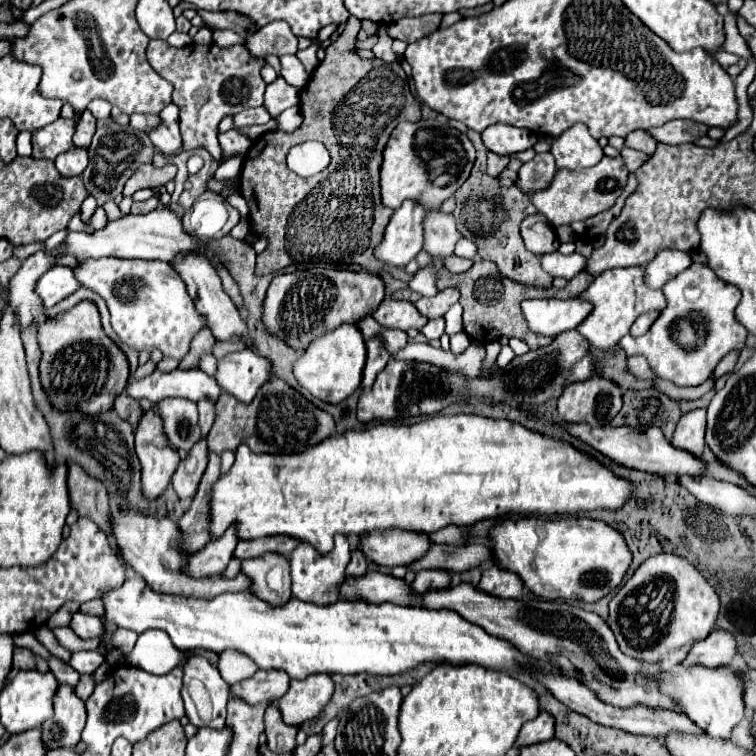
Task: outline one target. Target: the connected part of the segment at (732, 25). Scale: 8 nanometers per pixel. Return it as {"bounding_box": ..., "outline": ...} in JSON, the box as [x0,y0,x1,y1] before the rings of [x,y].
{"bounding_box":[718,4,752,60],"outline":[[[720,4],[718,12],[724,16],[724,22],[726,22],[726,26],[724,26],[724,30],[726,30],[724,50],[726,50],[726,52],[732,52],[732,54],[736,54],[736,56],[740,56],[740,58],[744,58],[744,60],[748,60],[748,58],[752,56],[752,52],[750,52],[746,40],[740,36],[738,28],[736,28],[736,16],[728,10],[726,4],[724,4],[724,6]]]}

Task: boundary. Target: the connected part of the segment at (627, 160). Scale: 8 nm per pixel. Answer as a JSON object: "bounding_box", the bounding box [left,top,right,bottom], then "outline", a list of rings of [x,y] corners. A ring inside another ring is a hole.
{"bounding_box":[620,148,648,172],"outline":[[[622,148],[620,156],[622,156],[622,160],[630,172],[636,172],[648,160],[648,154],[644,154],[640,150],[632,150],[632,148]]]}

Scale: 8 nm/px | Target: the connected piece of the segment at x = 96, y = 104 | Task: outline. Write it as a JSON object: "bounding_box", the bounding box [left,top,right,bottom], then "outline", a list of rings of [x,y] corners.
{"bounding_box":[86,98,112,118],"outline":[[[100,98],[92,100],[92,102],[86,106],[86,110],[90,110],[94,118],[110,118],[110,108],[112,108],[112,106],[110,106],[106,100],[100,100]]]}

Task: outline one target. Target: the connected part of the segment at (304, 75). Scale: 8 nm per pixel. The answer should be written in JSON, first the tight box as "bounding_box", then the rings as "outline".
{"bounding_box":[280,55,310,88],"outline":[[[296,55],[280,56],[280,76],[294,88],[304,88],[304,84],[310,80],[310,75],[304,70],[304,66],[300,64]]]}

